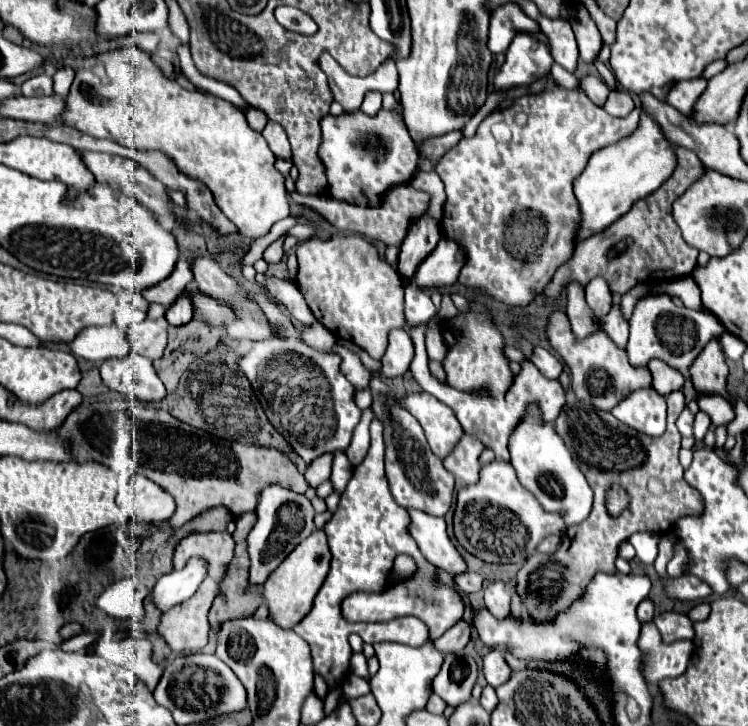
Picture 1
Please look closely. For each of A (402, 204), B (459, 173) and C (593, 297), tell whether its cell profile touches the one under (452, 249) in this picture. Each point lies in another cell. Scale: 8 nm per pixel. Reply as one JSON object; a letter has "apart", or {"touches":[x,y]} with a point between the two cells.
{"A":"apart","B":{"touches":[464,252]},"C":"apart"}

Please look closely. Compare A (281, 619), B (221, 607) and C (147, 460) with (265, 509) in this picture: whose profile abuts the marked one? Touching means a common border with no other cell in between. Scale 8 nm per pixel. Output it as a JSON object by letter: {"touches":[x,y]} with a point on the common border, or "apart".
{"A":{"touches":[289,553]},"B":{"touches":[248,553]},"C":{"touches":[263,489]}}

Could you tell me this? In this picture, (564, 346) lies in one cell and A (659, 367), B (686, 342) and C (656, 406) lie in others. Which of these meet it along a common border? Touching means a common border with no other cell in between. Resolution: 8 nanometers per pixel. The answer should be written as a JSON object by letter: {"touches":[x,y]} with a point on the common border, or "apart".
{"A":{"touches":[650,374]},"B":{"touches":[630,362]},"C":{"touches":[627,396]}}

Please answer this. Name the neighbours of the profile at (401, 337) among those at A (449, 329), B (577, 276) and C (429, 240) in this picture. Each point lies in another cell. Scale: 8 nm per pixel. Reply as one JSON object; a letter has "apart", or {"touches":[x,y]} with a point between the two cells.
{"A":"apart","B":"apart","C":"apart"}

